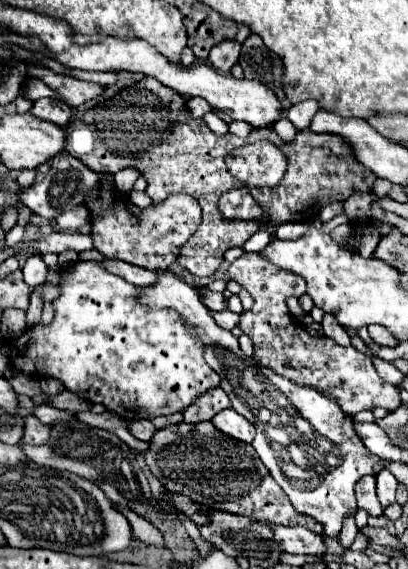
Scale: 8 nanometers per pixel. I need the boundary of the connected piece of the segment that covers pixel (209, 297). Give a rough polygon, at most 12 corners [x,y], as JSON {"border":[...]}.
{"border":[[201,288],[201,300],[209,310],[227,310],[219,292]]}

